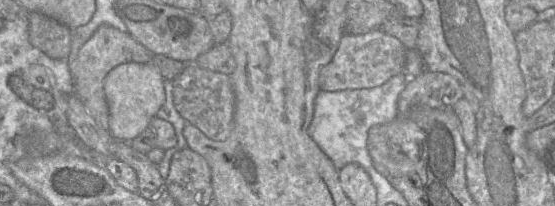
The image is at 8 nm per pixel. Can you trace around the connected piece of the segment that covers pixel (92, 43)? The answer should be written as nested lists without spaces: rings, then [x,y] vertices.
[[[101,25],[80,47],[75,62],[69,63],[73,76],[74,92],[80,98],[88,113],[104,129],[109,126],[109,107],[104,94],[104,79],[116,66],[129,62],[149,63],[154,53],[137,42],[128,32],[122,32],[109,25]]]

